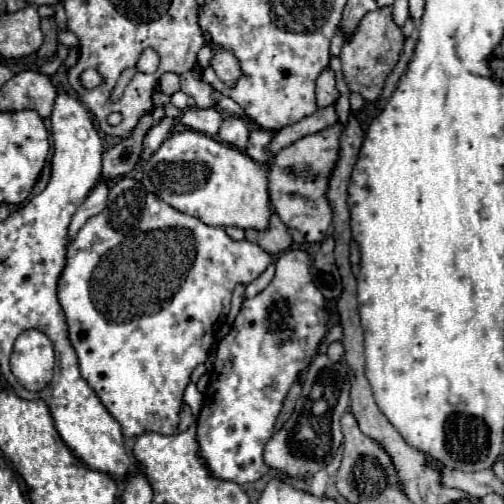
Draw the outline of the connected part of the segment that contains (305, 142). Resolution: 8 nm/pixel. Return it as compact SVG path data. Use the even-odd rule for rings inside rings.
M337 122L317 134L297 140L295 144L277 152L269 168L269 194L275 212L289 228L299 230L309 244L323 240L331 226L331 206L325 198L325 190L337 162L341 130L343 126Z

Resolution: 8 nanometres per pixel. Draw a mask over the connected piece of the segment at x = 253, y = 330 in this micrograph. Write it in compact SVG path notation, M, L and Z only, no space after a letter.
M287 250L277 258L277 272L271 284L251 300L245 300L235 322L233 332L219 344L217 360L209 376L209 386L203 392L203 408L197 420L197 454L205 462L211 476L217 480L231 480L247 484L267 474L263 464L263 448L273 434L281 404L301 370L317 356L321 338L327 332L325 298L315 288L309 274L309 256L301 250Z

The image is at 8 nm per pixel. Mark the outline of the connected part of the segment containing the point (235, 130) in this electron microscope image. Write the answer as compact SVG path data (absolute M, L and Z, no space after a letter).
M227 118L217 136L221 138L221 142L227 142L239 150L245 150L247 140L249 140L249 128L245 126L241 118Z

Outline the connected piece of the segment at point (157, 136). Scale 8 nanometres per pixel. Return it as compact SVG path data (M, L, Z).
M163 118L157 126L153 126L147 136L145 136L145 142L143 142L143 154L141 158L147 158L149 154L153 154L161 142L171 134L171 128L173 128L173 120L171 118Z

